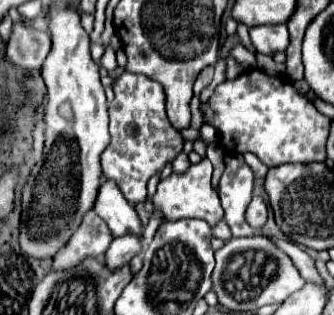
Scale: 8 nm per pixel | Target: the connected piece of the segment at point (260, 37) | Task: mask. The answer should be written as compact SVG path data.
M286 24L254 26L254 28L250 28L250 38L252 38L254 50L260 54L268 54L268 56L272 56L276 52L284 52L290 44Z

